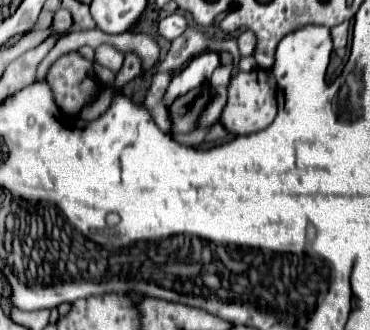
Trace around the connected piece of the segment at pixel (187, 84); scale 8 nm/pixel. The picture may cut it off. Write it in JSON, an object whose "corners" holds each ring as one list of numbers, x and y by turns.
{"corners":[[207,51,209,55,197,55,193,61,187,63,187,67,181,69,181,73,177,73,173,77,173,81,167,87,165,93,165,105,169,107,171,101,183,93,187,93,193,87,199,87,201,83,207,83,211,79,211,73,217,69,219,65,219,55,213,51]]}

